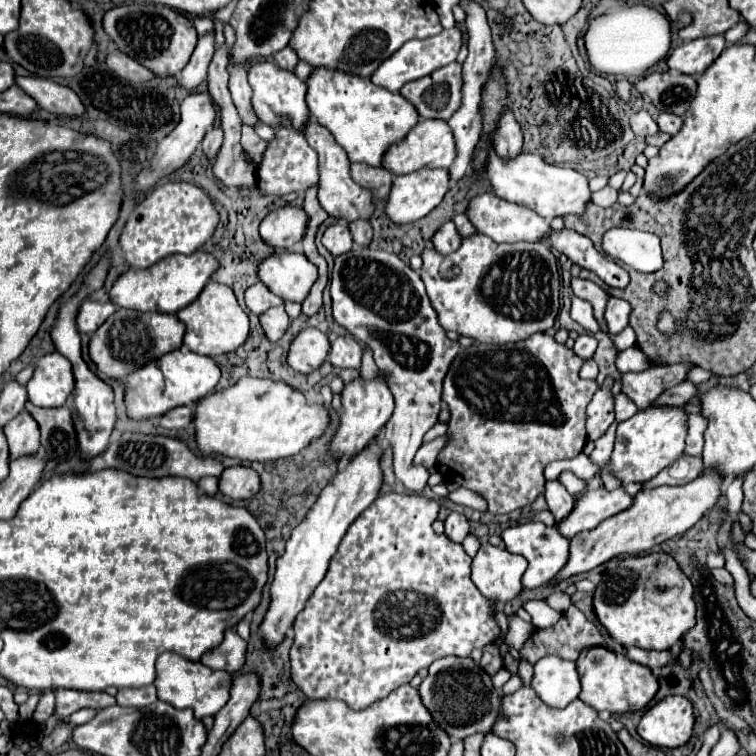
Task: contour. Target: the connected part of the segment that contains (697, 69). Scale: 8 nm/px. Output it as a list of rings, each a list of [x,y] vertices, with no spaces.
[[[724,35],[694,39],[674,49],[674,53],[668,57],[668,67],[684,75],[698,77],[720,57],[724,45]]]

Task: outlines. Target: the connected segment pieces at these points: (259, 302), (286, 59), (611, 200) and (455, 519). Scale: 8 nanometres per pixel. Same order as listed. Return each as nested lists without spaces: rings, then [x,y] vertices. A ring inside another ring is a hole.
[[[256,283],[246,289],[246,307],[254,315],[262,315],[266,309],[270,309],[274,305],[282,305],[282,303],[284,301],[278,295],[274,295],[264,283]]]
[[[286,47],[286,49],[282,49],[282,51],[278,51],[278,53],[274,55],[274,61],[276,61],[276,65],[278,65],[280,69],[294,71],[294,69],[296,69],[296,63],[298,63],[298,55],[296,55],[290,47]]]
[[[604,187],[602,191],[598,191],[598,193],[594,193],[594,203],[596,205],[602,205],[602,207],[610,207],[610,205],[614,205],[616,203],[616,197],[618,197],[618,191],[616,189],[612,189],[612,187]]]
[[[452,511],[446,521],[444,521],[444,527],[446,527],[446,535],[456,541],[456,543],[462,543],[464,537],[468,535],[468,519],[462,515],[462,513],[456,513]]]

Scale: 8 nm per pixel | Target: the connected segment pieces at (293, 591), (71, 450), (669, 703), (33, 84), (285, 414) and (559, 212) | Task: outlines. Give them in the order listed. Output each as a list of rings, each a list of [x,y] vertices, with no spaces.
[[[376,437],[372,439],[370,445],[366,445],[366,449],[354,455],[344,469],[338,469],[332,481],[318,495],[306,519],[292,531],[292,537],[286,543],[286,553],[276,563],[276,575],[270,587],[270,597],[272,597],[270,609],[260,625],[270,645],[278,645],[284,639],[288,627],[294,623],[296,615],[304,609],[316,585],[324,579],[328,563],[336,553],[346,529],[378,497],[382,487],[382,467],[380,467],[382,455],[384,447]]]
[[[26,401],[26,411],[40,425],[40,445],[48,459],[66,461],[78,453],[78,441],[72,425],[72,413],[68,407],[42,409]]]
[[[670,695],[644,711],[638,735],[654,747],[682,747],[690,741],[692,727],[692,703],[686,697]]]
[[[16,77],[16,85],[24,89],[38,107],[68,117],[80,117],[84,113],[84,105],[80,97],[70,89],[52,79],[42,77]]]
[[[242,377],[224,391],[214,391],[198,401],[196,439],[204,453],[222,453],[244,461],[276,461],[292,457],[320,439],[330,425],[330,411],[324,405],[308,403],[304,393],[284,381]]]
[[[490,151],[488,167],[486,167],[486,179],[492,183],[494,193],[510,203],[524,205],[532,211],[536,211],[544,219],[564,217],[564,215],[582,215],[586,211],[586,205],[592,201],[592,191],[588,187],[588,177],[570,169],[570,167],[558,167],[542,161],[538,155],[520,153],[516,161],[502,161],[496,157],[494,151]]]

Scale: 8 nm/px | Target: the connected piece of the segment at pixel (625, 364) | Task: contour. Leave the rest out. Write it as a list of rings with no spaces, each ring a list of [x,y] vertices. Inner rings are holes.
[[[630,347],[626,351],[618,353],[616,359],[616,367],[620,373],[638,373],[638,371],[646,371],[648,367],[652,367],[654,363],[650,361],[650,357],[646,353],[642,353],[638,347]]]

